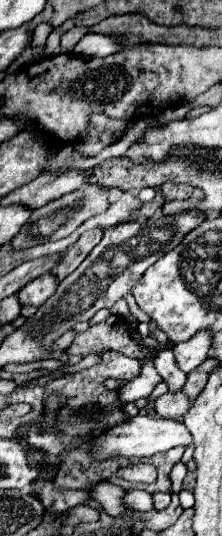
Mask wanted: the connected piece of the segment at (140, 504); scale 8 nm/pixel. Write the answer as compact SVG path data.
M130 490L130 492L126 492L124 502L126 502L126 506L130 506L132 510L138 510L138 512L154 510L152 494L148 494L148 492L144 492L144 490Z

